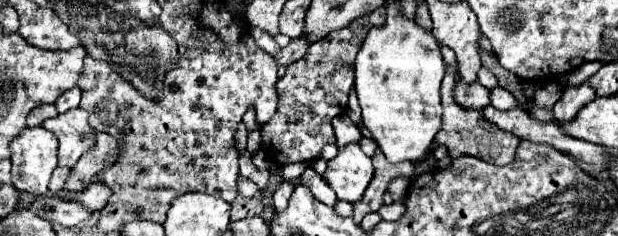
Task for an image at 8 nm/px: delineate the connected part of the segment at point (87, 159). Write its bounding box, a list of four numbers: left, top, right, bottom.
[65,132,119,192]

